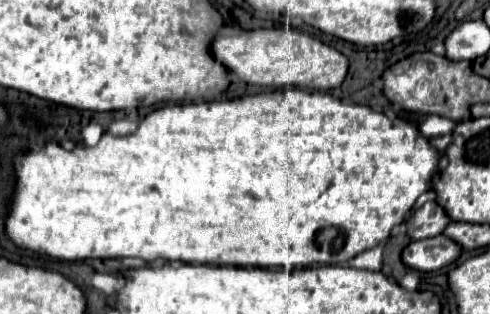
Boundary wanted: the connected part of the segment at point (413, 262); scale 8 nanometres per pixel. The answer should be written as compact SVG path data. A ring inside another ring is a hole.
M440 234L434 238L414 240L410 246L404 248L402 260L420 272L432 272L440 270L442 266L452 264L462 254L462 246L448 236Z

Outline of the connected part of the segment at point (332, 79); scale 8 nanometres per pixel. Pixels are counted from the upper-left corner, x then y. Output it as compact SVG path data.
M294 28L254 30L246 36L218 36L212 44L212 54L234 76L258 86L296 86L306 90L338 88L348 74L348 58L336 48L312 38Z

